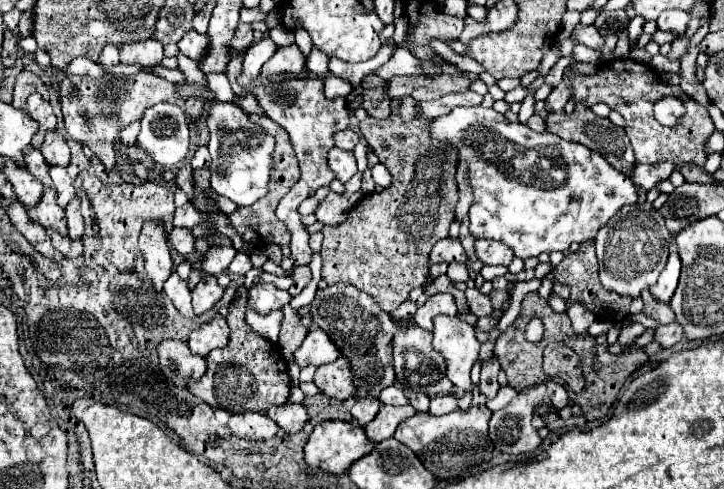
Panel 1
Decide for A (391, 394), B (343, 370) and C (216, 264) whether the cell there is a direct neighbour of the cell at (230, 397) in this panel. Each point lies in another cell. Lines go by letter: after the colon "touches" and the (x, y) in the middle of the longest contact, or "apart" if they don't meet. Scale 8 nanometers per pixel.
A: apart
B: apart
C: apart

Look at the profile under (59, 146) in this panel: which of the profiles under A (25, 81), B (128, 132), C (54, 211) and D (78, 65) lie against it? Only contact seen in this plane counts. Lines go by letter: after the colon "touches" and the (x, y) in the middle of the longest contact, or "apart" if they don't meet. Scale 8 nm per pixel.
A: apart
B: apart
C: apart
D: apart

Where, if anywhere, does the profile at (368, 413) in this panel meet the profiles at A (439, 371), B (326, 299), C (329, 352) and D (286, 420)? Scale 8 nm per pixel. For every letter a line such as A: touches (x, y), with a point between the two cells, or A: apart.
A: apart
B: touches (368, 395)
C: apart
D: apart

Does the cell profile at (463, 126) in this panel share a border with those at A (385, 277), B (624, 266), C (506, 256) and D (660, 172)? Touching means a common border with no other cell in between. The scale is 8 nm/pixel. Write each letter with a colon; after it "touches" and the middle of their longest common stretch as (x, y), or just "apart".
A: touches (443, 140)
B: touches (613, 216)
C: touches (499, 240)
D: touches (632, 180)

